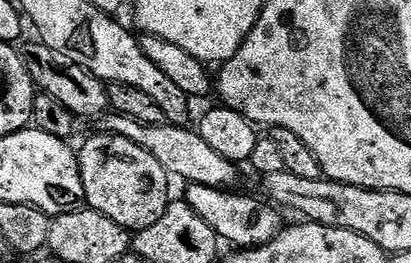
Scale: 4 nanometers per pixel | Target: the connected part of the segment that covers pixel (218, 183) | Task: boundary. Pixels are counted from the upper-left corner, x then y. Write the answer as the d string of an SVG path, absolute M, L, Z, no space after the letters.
M115 113L105 114L102 119L103 123L103 130L107 134L128 138L135 145L140 145L162 165L164 170L168 171L169 176L184 179L185 184L197 183L225 189L237 186L237 164L226 161L226 157L222 157L210 145L206 145L206 141L202 141L199 130L191 126L176 127L167 121L158 125L142 125L138 121L130 121L130 117L122 117Z

